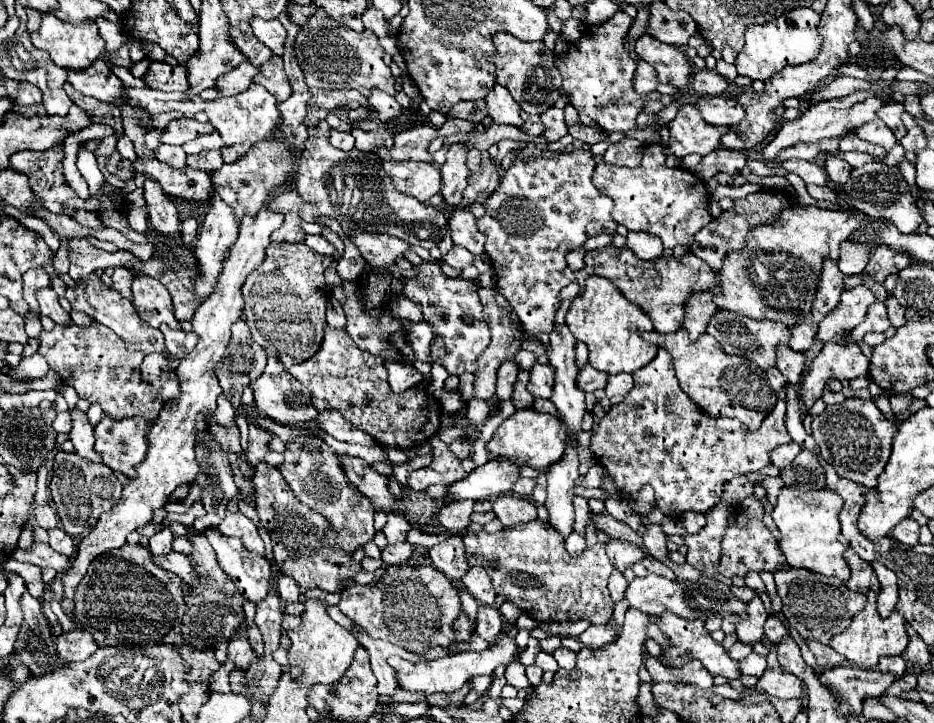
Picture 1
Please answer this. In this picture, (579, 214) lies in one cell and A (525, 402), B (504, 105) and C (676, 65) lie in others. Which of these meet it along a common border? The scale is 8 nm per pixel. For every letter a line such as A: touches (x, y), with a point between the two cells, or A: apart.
A: apart
B: apart
C: apart

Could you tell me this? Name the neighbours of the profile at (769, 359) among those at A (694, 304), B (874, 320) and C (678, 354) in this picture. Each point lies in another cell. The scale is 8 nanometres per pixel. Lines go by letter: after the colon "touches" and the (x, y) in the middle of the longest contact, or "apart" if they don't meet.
A: touches (709, 319)
B: apart
C: touches (734, 354)

